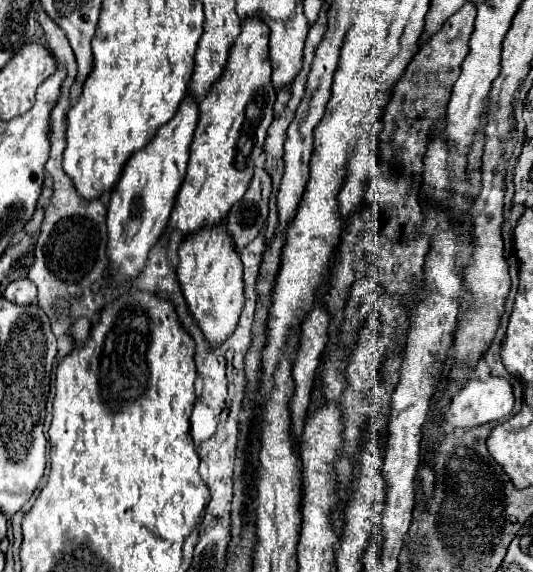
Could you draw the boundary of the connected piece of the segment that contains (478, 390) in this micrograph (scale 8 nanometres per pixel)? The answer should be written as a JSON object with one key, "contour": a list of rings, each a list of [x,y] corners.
{"contour":[[[490,376],[486,382],[482,380],[468,380],[464,384],[464,388],[454,394],[454,398],[448,404],[448,410],[444,414],[444,420],[450,426],[460,426],[460,428],[472,428],[472,426],[480,426],[486,422],[496,422],[496,420],[504,420],[510,416],[514,408],[514,392],[512,392],[512,384],[502,378],[502,376]]]}

